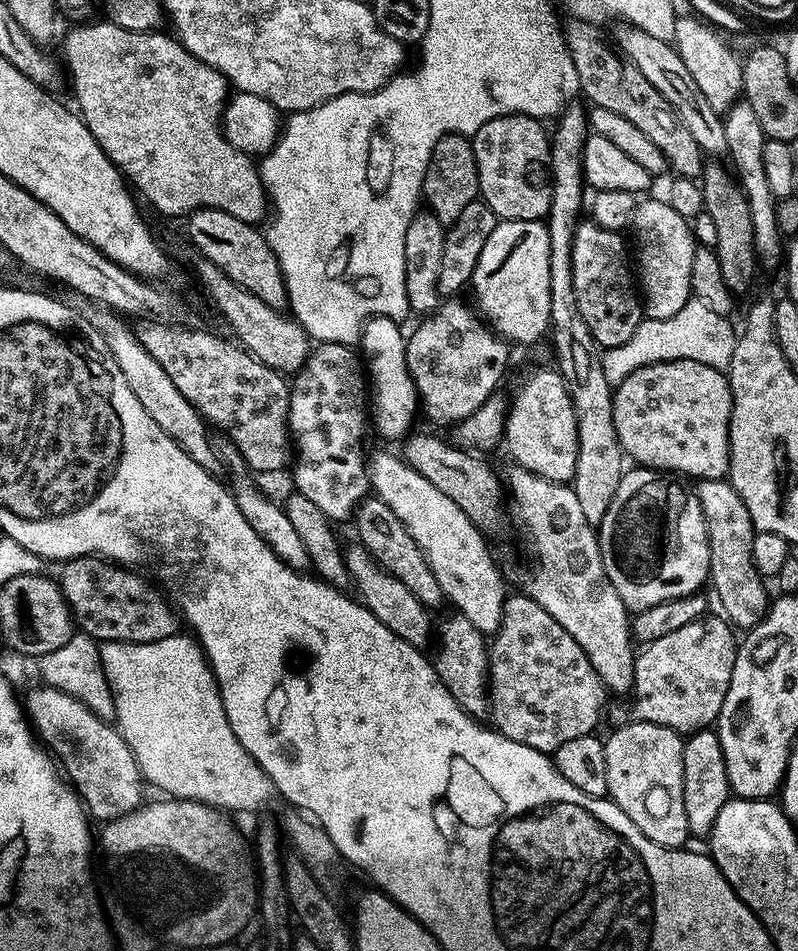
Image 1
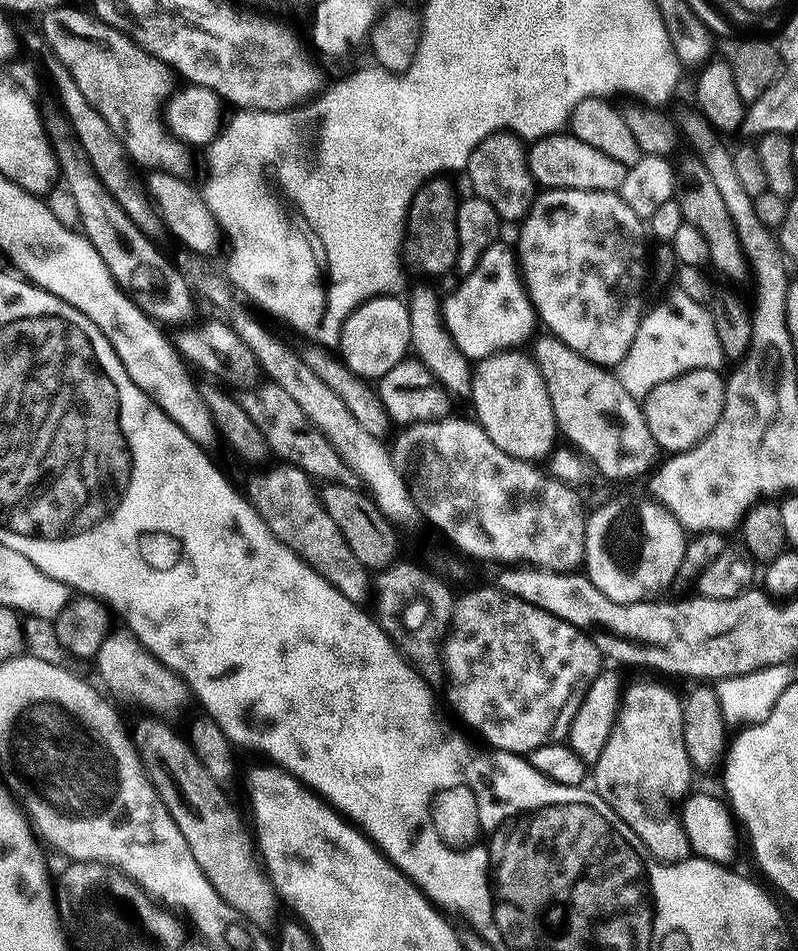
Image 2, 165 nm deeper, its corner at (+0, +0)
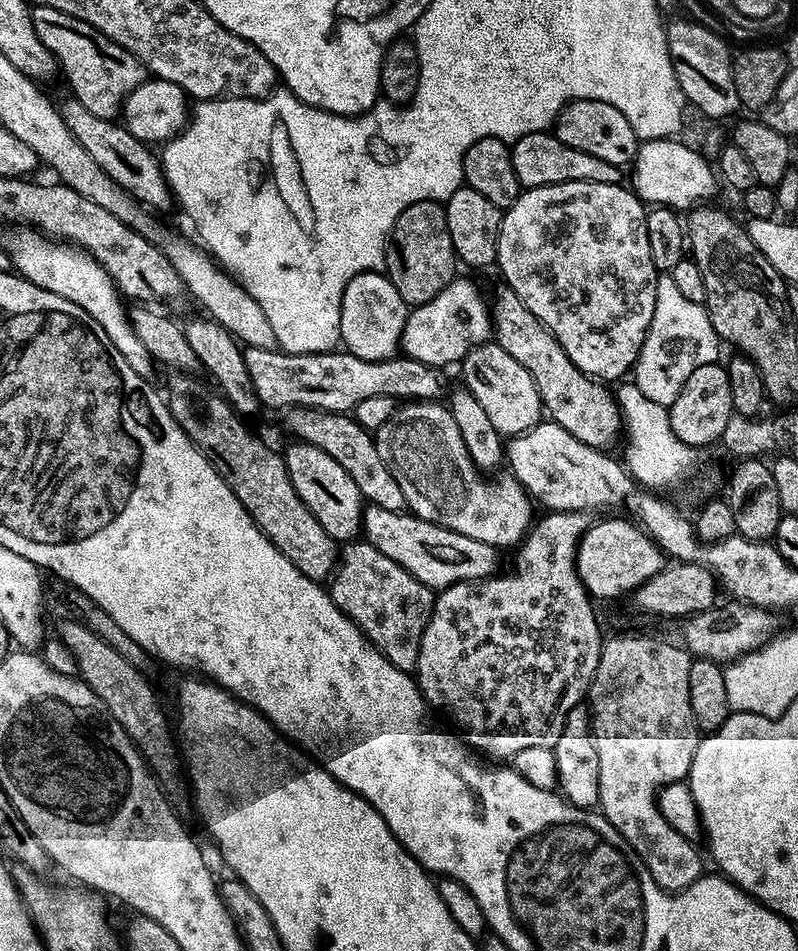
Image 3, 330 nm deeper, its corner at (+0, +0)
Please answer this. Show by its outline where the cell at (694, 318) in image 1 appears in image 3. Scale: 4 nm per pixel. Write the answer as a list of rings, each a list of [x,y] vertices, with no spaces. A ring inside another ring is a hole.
[[[671,274],[657,275],[654,318],[634,365],[635,391],[646,394],[650,402],[671,406],[674,398],[678,398],[686,378],[690,378],[698,366],[715,364],[721,359],[720,348],[722,341],[710,322],[708,309],[683,296]]]

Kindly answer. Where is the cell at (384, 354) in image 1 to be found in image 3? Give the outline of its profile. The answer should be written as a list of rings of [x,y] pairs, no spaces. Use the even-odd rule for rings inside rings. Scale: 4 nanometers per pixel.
[[[383,271],[363,272],[358,274],[346,286],[340,303],[340,339],[343,347],[350,354],[363,360],[391,360],[400,347],[400,335],[407,320],[410,308],[398,296],[398,291],[388,280]]]

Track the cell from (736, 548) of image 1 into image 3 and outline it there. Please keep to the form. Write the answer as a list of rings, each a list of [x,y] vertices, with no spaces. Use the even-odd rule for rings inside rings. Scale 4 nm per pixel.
[[[507,290],[501,292],[496,305],[493,303],[490,308],[495,343],[500,344],[502,350],[514,358],[514,362],[526,366],[530,378],[534,378],[534,386],[547,419],[574,434],[574,438],[586,446],[611,449],[611,444],[615,440],[617,443],[622,432],[620,408],[616,405],[613,393],[607,392],[604,389],[607,387],[601,381],[586,375],[570,362],[560,343],[552,337],[543,322],[522,306],[518,294]]]

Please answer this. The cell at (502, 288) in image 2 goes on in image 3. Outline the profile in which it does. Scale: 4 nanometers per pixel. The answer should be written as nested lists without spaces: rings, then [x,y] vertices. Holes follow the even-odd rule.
[[[455,278],[432,300],[413,307],[400,335],[401,353],[423,364],[441,366],[463,360],[464,355],[489,339],[492,317],[480,292],[468,280]]]

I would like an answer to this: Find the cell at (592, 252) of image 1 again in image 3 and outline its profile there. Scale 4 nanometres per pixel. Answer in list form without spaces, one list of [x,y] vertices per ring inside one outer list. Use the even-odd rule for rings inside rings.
[[[571,180],[561,184],[540,184],[521,191],[520,196],[500,217],[498,230],[498,246],[496,247],[495,267],[500,268],[504,275],[507,291],[518,294],[522,306],[543,322],[545,328],[552,333],[552,337],[560,343],[562,351],[568,355],[570,362],[601,382],[616,380],[624,371],[635,365],[642,342],[648,333],[650,322],[654,318],[654,298],[656,297],[657,271],[650,258],[650,246],[646,238],[645,205],[636,197],[636,193],[629,190],[623,183],[607,184],[606,182],[586,182],[585,180]]]

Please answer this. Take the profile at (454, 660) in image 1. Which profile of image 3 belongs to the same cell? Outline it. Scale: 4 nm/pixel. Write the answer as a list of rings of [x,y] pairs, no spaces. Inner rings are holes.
[[[348,542],[343,545],[338,556],[338,563],[330,577],[330,595],[333,602],[351,619],[361,632],[364,639],[369,640],[377,650],[384,655],[398,670],[409,674],[416,671],[416,658],[418,656],[417,646],[420,644],[420,633],[422,631],[422,612],[420,616],[420,592],[421,584],[415,578],[409,576],[386,554],[382,554],[367,542]]]

